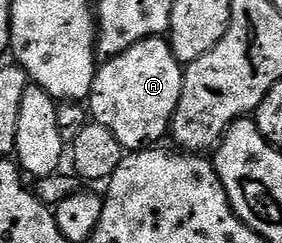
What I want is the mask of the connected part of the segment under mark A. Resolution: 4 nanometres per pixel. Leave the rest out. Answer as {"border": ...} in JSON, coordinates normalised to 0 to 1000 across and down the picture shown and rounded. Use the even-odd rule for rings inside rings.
{"border":[[[578,152],[521,156],[475,198],[447,198],[418,230],[358,251],[351,259],[326,370],[305,407],[309,449],[319,457],[319,486],[337,514],[383,531],[418,576],[418,593],[440,601],[443,621],[479,626],[514,609],[539,609],[557,597],[567,564],[599,547],[610,481],[631,444],[631,412],[645,395],[645,346],[652,342],[652,272],[628,247]]]}

